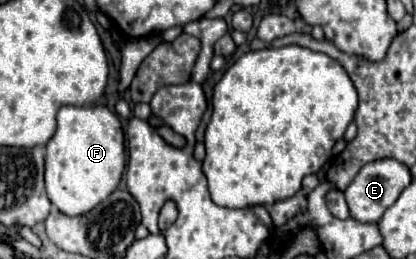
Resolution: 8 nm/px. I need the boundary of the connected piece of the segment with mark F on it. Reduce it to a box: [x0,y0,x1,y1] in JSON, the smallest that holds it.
[45,106,125,216]

